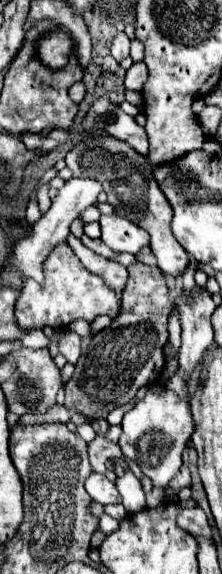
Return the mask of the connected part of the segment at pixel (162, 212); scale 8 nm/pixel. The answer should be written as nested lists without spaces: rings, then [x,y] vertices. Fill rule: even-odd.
[[[109,136],[105,138],[91,138],[77,142],[75,148],[67,154],[67,168],[73,172],[73,176],[91,176],[103,184],[103,190],[107,194],[107,202],[115,208],[117,216],[127,216],[137,226],[145,228],[145,232],[151,236],[151,252],[157,258],[157,266],[163,274],[181,276],[189,264],[187,252],[179,246],[171,232],[171,218],[173,210],[169,202],[165,200],[163,192],[159,190],[157,182],[151,176],[153,166],[149,160],[141,154],[137,154],[129,144],[113,140]]]

